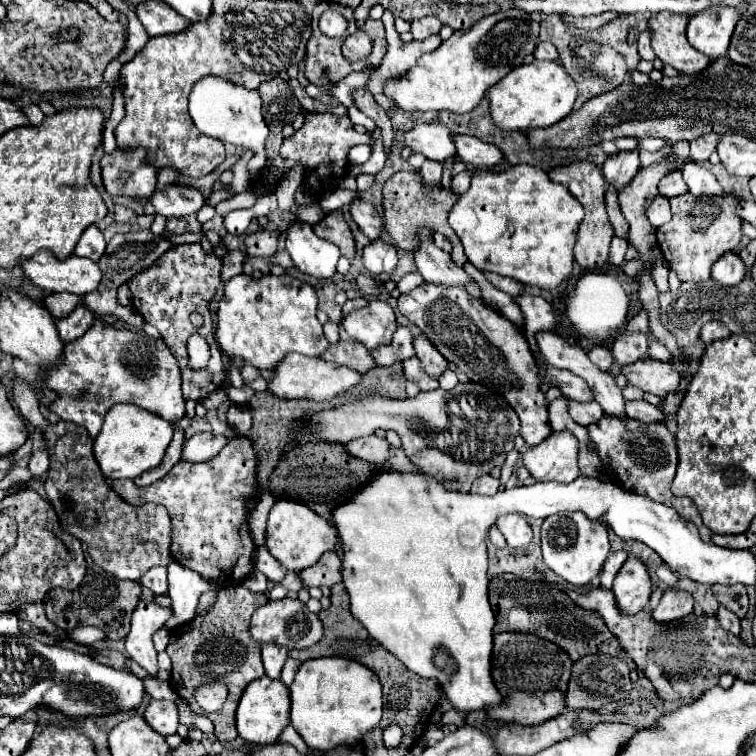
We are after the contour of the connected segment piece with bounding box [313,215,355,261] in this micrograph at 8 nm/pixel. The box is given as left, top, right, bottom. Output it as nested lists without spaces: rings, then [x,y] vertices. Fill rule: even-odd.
[[[327,215],[321,223],[313,225],[313,229],[321,239],[331,241],[333,245],[337,245],[341,249],[343,257],[353,261],[353,257],[355,257],[355,241],[353,241],[349,225],[345,223],[343,217],[329,217]]]

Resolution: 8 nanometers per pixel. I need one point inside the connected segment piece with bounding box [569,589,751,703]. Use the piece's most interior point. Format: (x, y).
(683, 660)

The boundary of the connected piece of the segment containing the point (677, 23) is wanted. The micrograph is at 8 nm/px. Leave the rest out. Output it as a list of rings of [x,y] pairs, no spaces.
[[[659,13],[649,19],[649,29],[653,31],[653,51],[665,63],[671,65],[677,73],[701,73],[711,65],[711,57],[705,57],[693,49],[685,37],[685,27],[689,17]]]

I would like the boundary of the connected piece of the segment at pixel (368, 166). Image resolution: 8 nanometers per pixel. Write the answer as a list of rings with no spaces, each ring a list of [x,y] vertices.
[[[377,137],[375,141],[373,141],[373,153],[371,153],[371,157],[369,157],[369,161],[365,163],[365,165],[357,165],[357,173],[359,171],[365,171],[365,173],[377,173],[377,171],[381,171],[381,167],[383,167],[383,163],[385,163],[385,159],[387,159],[387,155],[385,155],[385,149],[383,149],[383,141],[381,141],[381,137]]]

